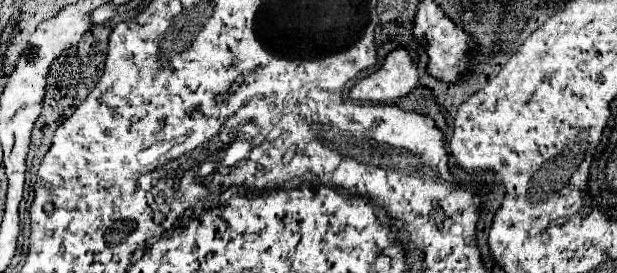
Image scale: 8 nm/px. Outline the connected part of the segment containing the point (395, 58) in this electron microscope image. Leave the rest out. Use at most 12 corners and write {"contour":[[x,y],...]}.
{"contour":[[395,49],[359,79],[355,101],[393,101],[417,85],[409,51]]}

